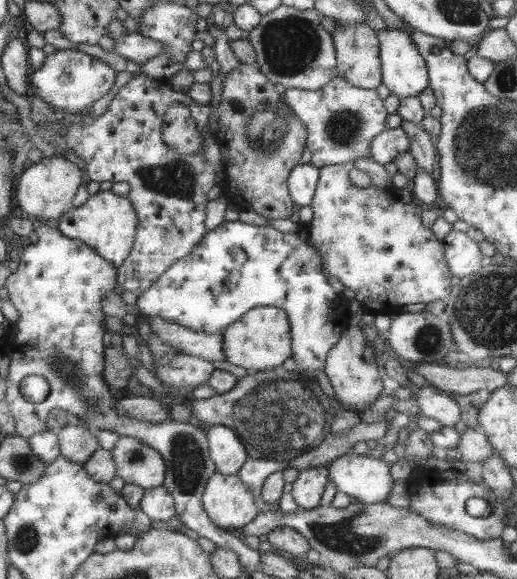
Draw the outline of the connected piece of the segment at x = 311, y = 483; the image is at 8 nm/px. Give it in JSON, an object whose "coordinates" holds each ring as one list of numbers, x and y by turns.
{"coordinates":[[327,465,299,471,292,493,302,509,316,508,322,500,322,491,328,480]]}

